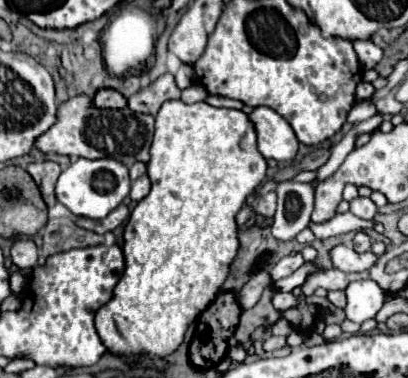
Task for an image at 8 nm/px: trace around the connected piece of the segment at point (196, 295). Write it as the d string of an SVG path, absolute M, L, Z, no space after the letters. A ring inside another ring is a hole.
M166 101L158 115L156 115L156 131L154 131L154 139L152 139L152 147L150 147L150 161L148 161L148 177L152 183L150 193L134 207L134 211L130 213L130 219L124 227L124 273L114 289L114 297L102 305L96 311L96 331L100 335L100 341L104 343L104 347L108 349L108 353L112 355L126 355L126 357L168 357L170 353L174 353L180 343L184 341L184 333L188 329L188 325L216 299L216 295L220 293L222 283L226 281L228 273L230 273L230 265L234 261L234 257L238 255L240 249L240 241L238 241L238 225L236 225L236 213L244 207L246 199L254 193L254 189L264 181L266 177L266 159L260 155L258 147L256 147L256 131L254 125L250 123L248 115L238 111L238 109L218 109L212 107L204 101L200 103L182 103L182 101Z

